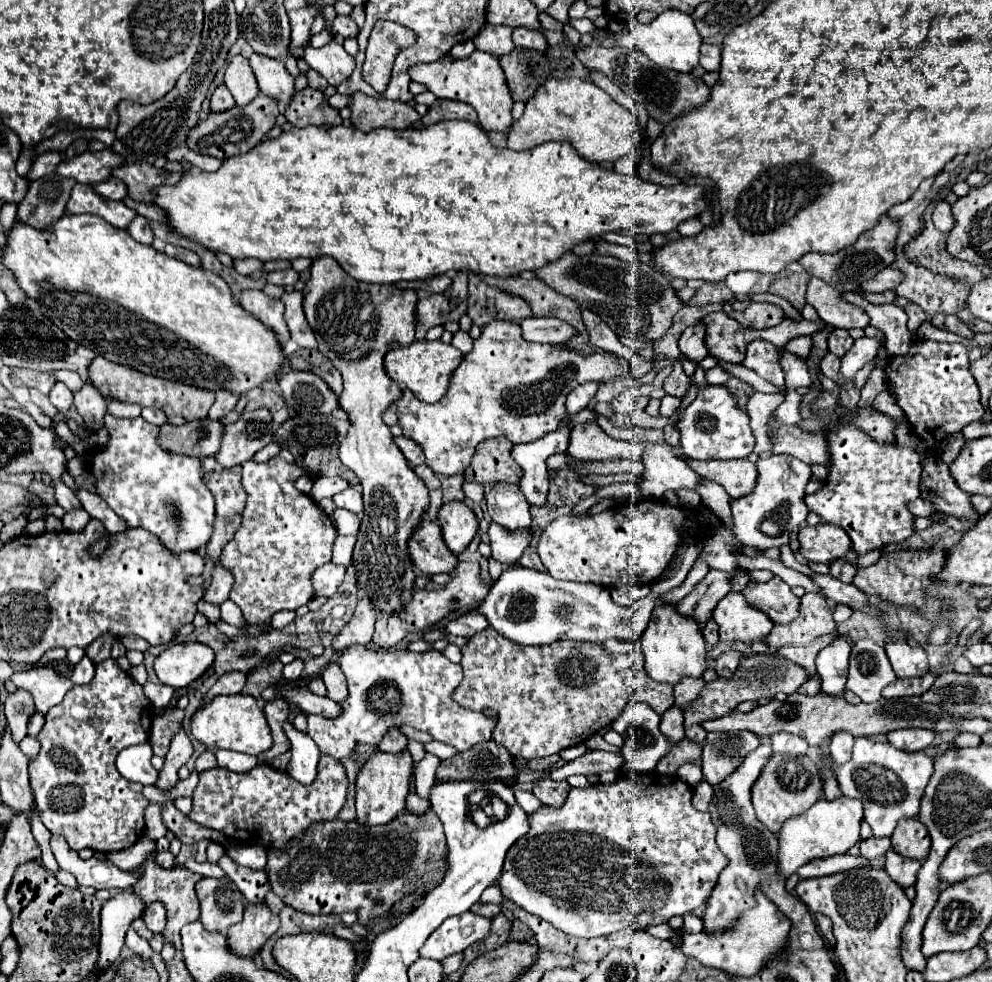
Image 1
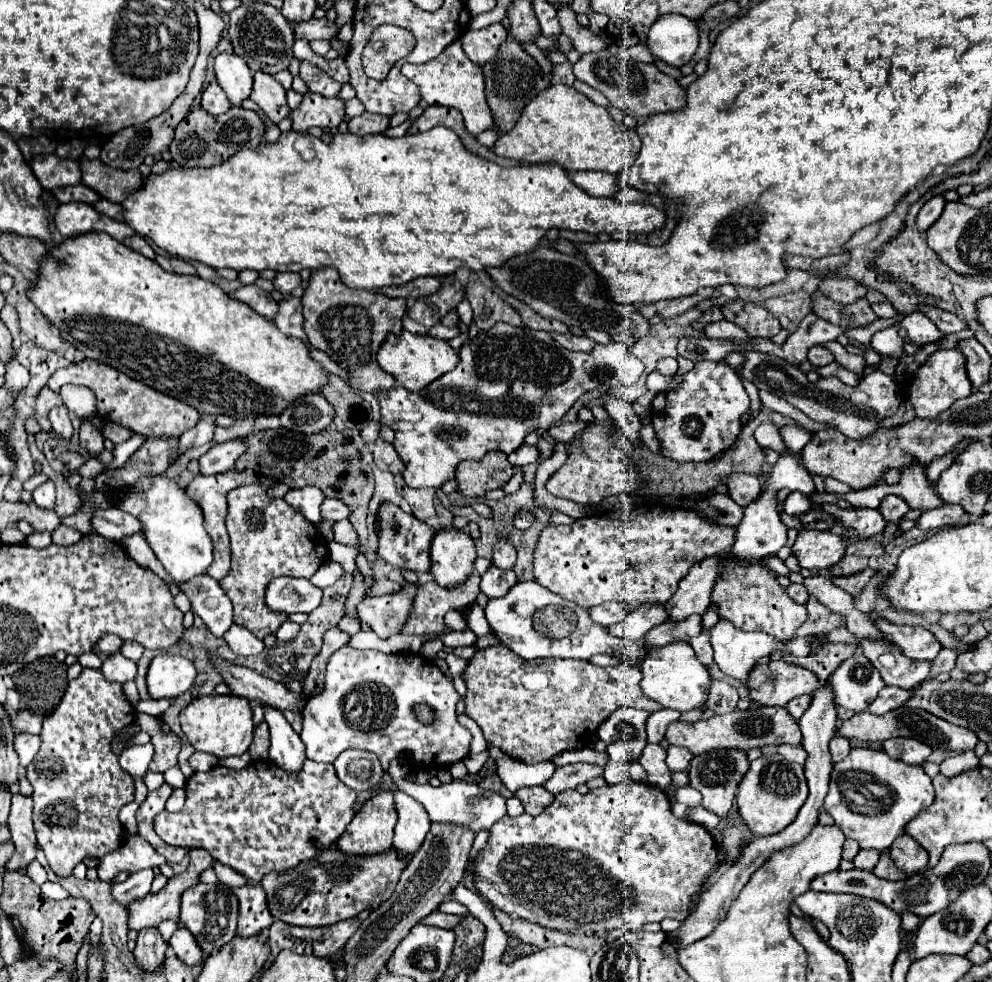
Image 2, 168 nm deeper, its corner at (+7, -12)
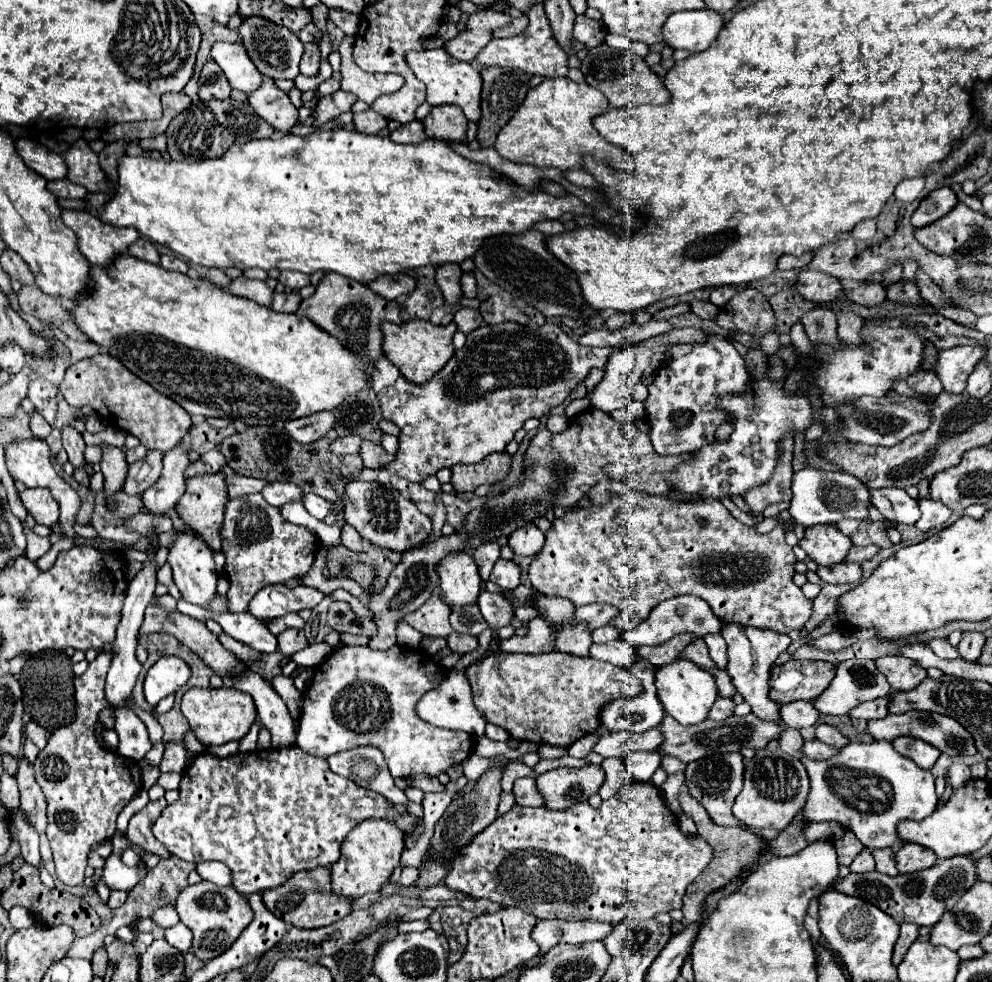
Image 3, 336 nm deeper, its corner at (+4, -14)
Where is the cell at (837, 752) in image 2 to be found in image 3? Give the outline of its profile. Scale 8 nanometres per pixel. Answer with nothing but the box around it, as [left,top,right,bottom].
[815,724,849,750]

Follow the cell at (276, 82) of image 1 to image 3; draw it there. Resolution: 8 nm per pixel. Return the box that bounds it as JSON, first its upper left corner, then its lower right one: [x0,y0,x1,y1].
[249,76,297,134]

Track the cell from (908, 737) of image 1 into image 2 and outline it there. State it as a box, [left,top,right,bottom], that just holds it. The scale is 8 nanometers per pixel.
[882,738,932,764]

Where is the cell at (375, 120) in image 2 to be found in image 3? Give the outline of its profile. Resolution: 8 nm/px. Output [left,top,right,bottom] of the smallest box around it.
[353,108,387,134]

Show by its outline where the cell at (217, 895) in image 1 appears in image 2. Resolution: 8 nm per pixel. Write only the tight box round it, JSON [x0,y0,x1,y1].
[180,884,238,954]

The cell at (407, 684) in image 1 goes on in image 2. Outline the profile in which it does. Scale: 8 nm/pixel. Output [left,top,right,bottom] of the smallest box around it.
[300,646,472,770]

